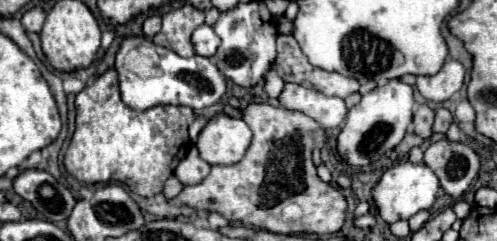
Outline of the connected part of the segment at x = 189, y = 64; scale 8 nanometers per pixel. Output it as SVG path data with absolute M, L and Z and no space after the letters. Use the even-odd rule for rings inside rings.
M156 46L156 52L160 54L158 62L158 74L150 78L140 78L134 72L126 70L122 66L122 54L116 54L116 70L120 76L120 92L122 100L134 108L134 110L146 110L158 104L180 104L190 106L192 110L202 110L206 106L216 104L226 94L226 78L220 74L216 64L210 58L194 54L192 58L182 58L172 50Z

